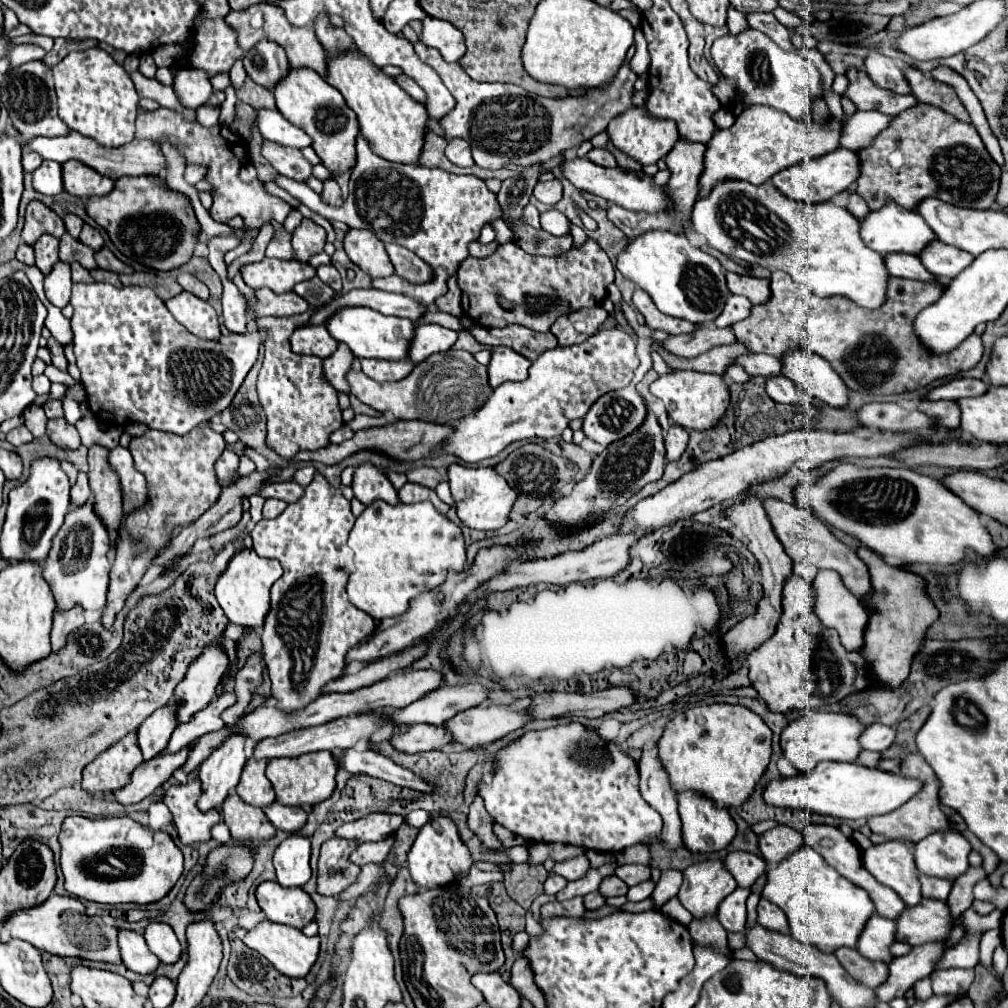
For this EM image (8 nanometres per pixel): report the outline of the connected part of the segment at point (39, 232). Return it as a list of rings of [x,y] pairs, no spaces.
[[[32,201],[26,209],[26,223],[24,223],[22,239],[26,245],[34,245],[46,233],[60,239],[66,233],[66,225],[46,205],[42,205],[40,201]]]

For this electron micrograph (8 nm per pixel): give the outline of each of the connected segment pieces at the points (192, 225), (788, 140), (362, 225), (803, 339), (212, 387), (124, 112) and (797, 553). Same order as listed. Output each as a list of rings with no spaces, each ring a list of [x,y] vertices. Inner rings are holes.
[[[120,177],[114,189],[104,197],[90,197],[86,213],[106,229],[116,249],[156,271],[170,271],[184,265],[196,245],[194,233],[198,231],[198,219],[192,211],[188,197],[166,189],[152,177]]]
[[[754,105],[742,111],[732,127],[718,129],[718,133],[710,137],[704,155],[704,171],[700,175],[700,197],[710,195],[716,181],[740,179],[754,185],[762,185],[786,167],[826,155],[838,147],[842,127],[844,125],[836,117],[832,117],[824,125],[800,123],[792,121],[788,115],[772,107]]]
[[[364,137],[356,139],[356,153],[356,165],[352,167],[350,177],[350,195],[340,207],[322,203],[320,195],[316,195],[308,185],[286,179],[284,175],[280,175],[276,183],[328,221],[334,219],[344,221],[352,229],[368,229],[384,243],[398,243],[422,257],[434,269],[434,281],[412,285],[406,279],[390,275],[384,281],[372,281],[372,287],[410,295],[430,307],[436,297],[446,293],[446,279],[456,273],[460,261],[468,257],[468,245],[478,239],[484,223],[500,219],[502,211],[496,195],[488,191],[482,179],[472,175],[454,175],[442,169],[386,161],[372,153]]]
[[[784,271],[772,273],[772,297],[764,305],[754,305],[752,315],[732,327],[738,341],[754,353],[782,359],[790,349],[802,347],[824,357],[852,391],[894,395],[926,387],[936,379],[976,367],[982,359],[982,339],[972,333],[958,349],[946,355],[930,355],[914,337],[912,319],[930,303],[938,301],[942,289],[936,283],[922,283],[892,277],[888,301],[876,309],[862,309],[844,297],[816,297],[806,289],[792,289],[792,279]]]
[[[78,283],[72,287],[70,305],[74,307],[74,355],[86,401],[94,417],[106,425],[144,423],[150,429],[174,435],[190,433],[196,425],[210,421],[232,403],[244,377],[256,363],[258,349],[266,337],[266,331],[256,331],[244,335],[230,333],[218,343],[202,341],[176,323],[164,301],[148,287],[116,289],[108,283]]]
[[[86,49],[70,53],[52,67],[52,77],[58,97],[58,115],[72,131],[90,137],[104,147],[122,147],[134,139],[138,93],[124,67],[120,67],[106,51]]]
[[[768,499],[764,503],[764,507],[766,507],[766,513],[770,517],[770,523],[774,527],[776,537],[780,539],[780,543],[784,545],[786,555],[794,563],[810,563],[818,569],[838,571],[838,575],[842,577],[842,583],[846,585],[846,589],[864,603],[864,599],[872,593],[868,567],[858,559],[858,555],[848,545],[844,545],[840,539],[836,539],[822,521],[818,521],[808,511],[804,511],[796,505],[788,505],[788,503],[782,503],[778,499]]]

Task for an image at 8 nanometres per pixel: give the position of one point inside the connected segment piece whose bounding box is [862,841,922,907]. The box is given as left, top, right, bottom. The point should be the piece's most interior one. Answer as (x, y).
(891, 863)

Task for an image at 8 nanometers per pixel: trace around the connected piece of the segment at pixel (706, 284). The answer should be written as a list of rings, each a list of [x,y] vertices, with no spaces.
[[[650,231],[630,241],[620,253],[616,267],[624,277],[644,289],[664,315],[690,323],[712,323],[722,313],[724,299],[730,295],[718,259],[692,247],[686,237],[670,231]]]

